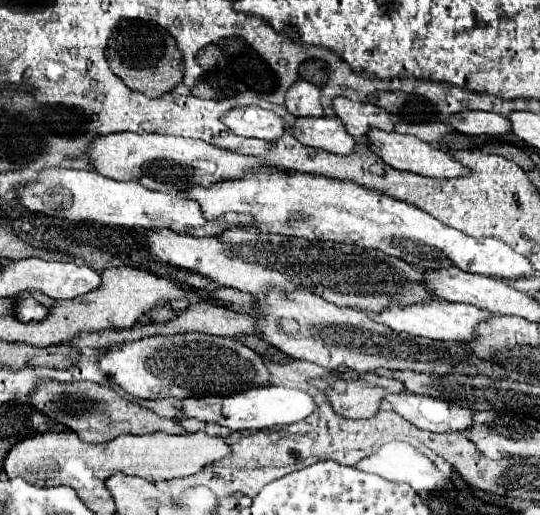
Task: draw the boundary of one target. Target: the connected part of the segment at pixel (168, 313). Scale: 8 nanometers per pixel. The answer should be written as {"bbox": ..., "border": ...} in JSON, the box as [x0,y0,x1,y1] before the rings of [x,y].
{"bbox":[147,305,175,324],"border":[[[165,305],[163,309],[159,307],[157,311],[153,309],[153,311],[151,311],[149,315],[147,315],[147,317],[149,317],[151,321],[160,324],[166,323],[167,321],[171,320],[174,316],[175,316],[175,312],[173,311],[170,305]]]}

